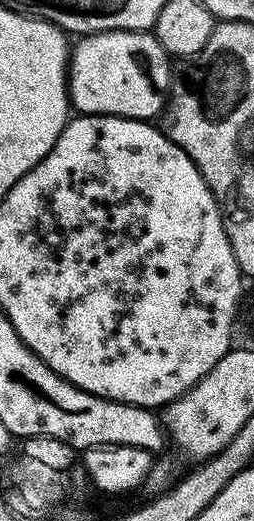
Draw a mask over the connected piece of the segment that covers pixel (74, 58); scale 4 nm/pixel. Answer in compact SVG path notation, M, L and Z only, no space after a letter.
M99 31L95 35L85 35L78 40L79 43L74 44L73 50L69 55L69 66L67 69L67 90L69 92L69 103L72 108L76 107L76 112L84 115L120 115L123 119L141 119L144 121L151 121L164 110L167 102L167 96L171 90L171 72L173 70L172 64L169 62L169 56L164 51L163 46L155 40L154 34L145 31Z

